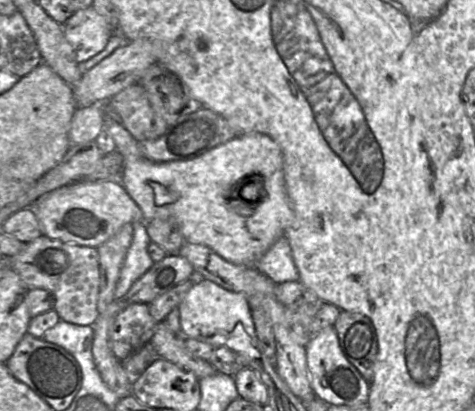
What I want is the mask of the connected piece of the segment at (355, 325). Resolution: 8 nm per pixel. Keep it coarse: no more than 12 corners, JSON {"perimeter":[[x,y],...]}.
{"perimeter":[[341,310],[333,326],[344,356],[371,383],[373,323]]}

